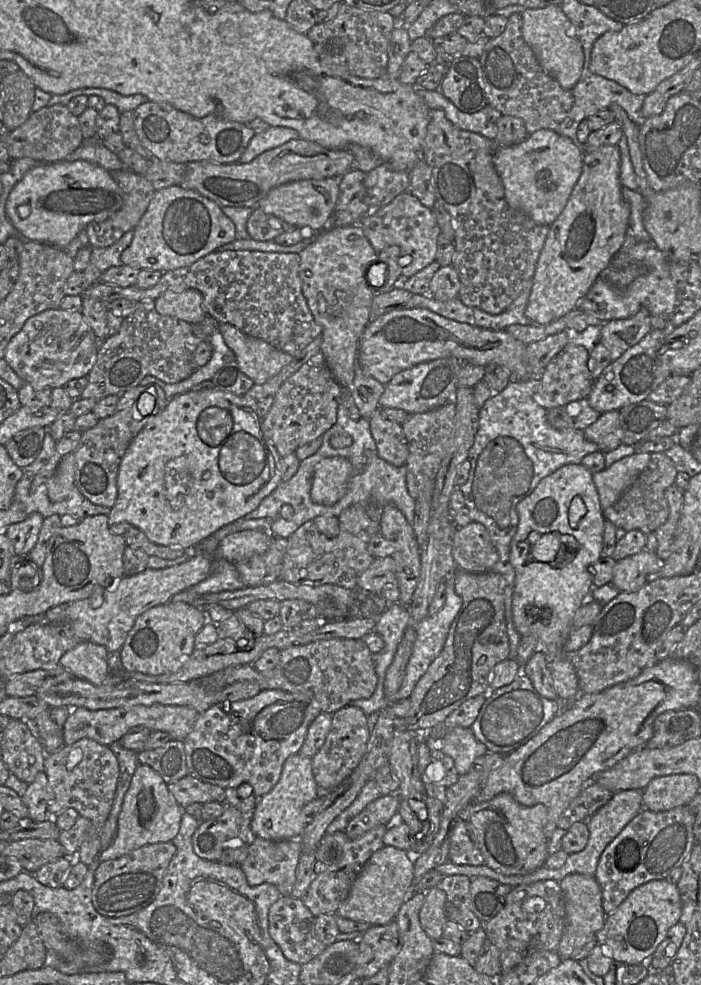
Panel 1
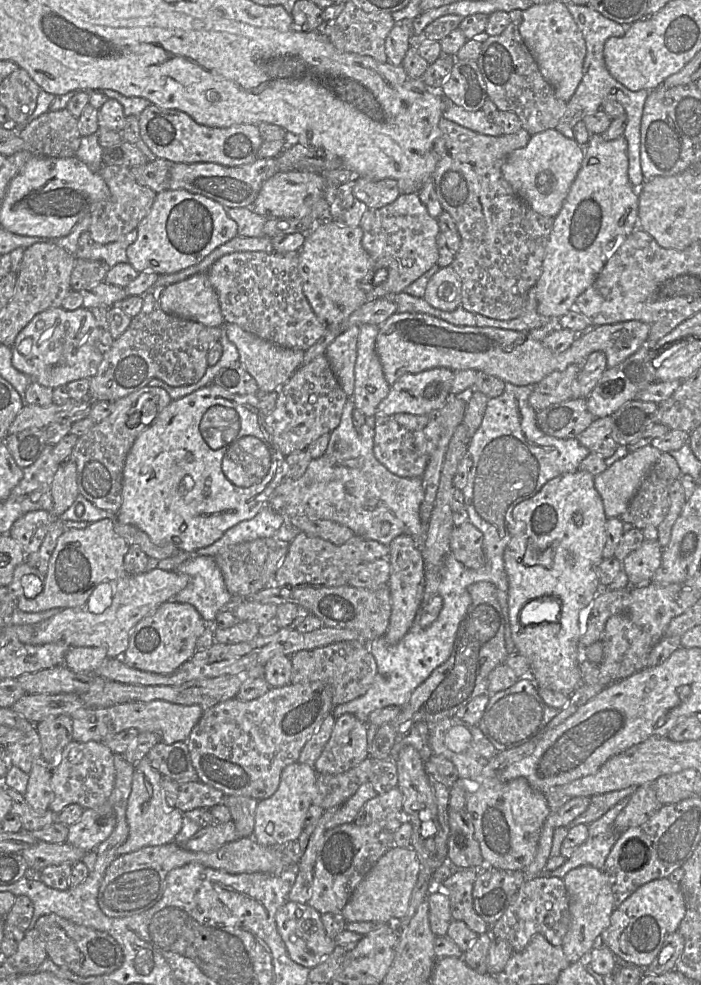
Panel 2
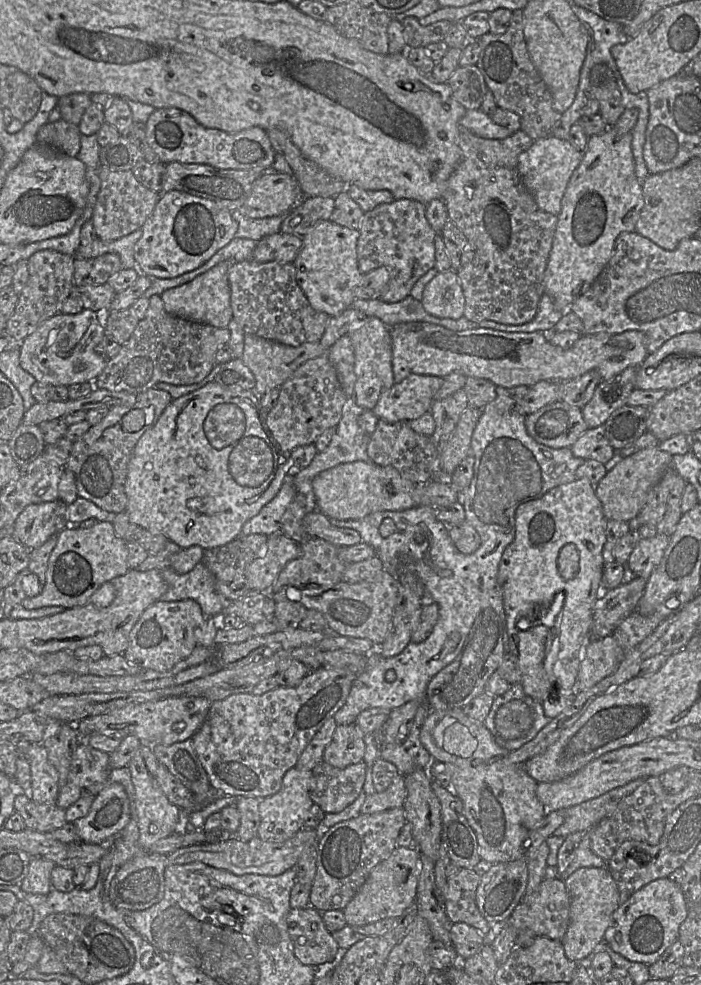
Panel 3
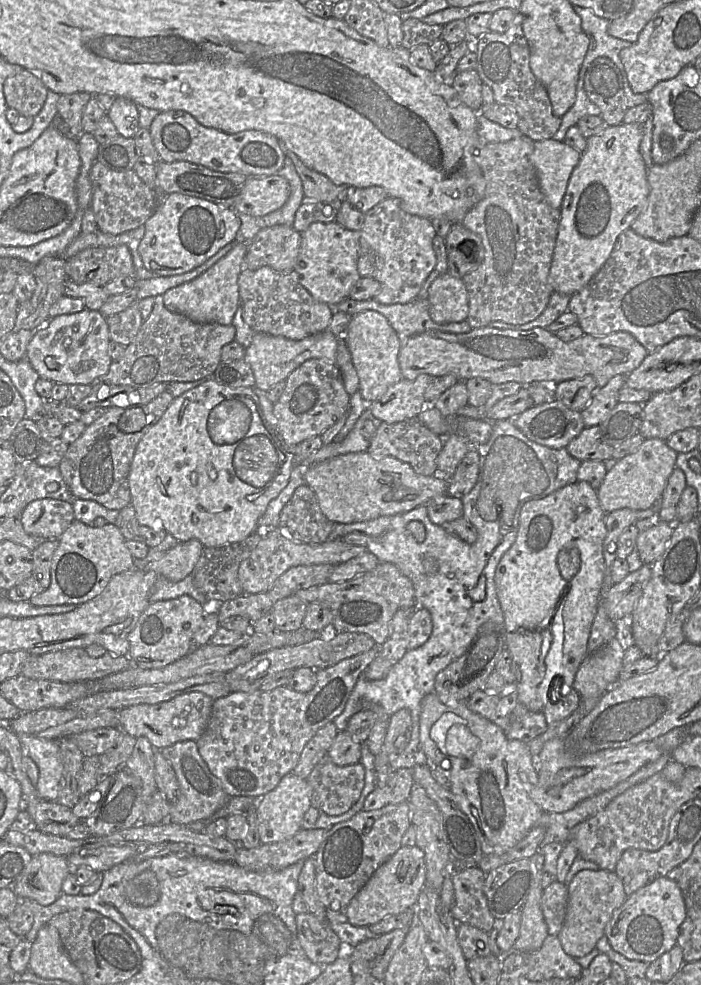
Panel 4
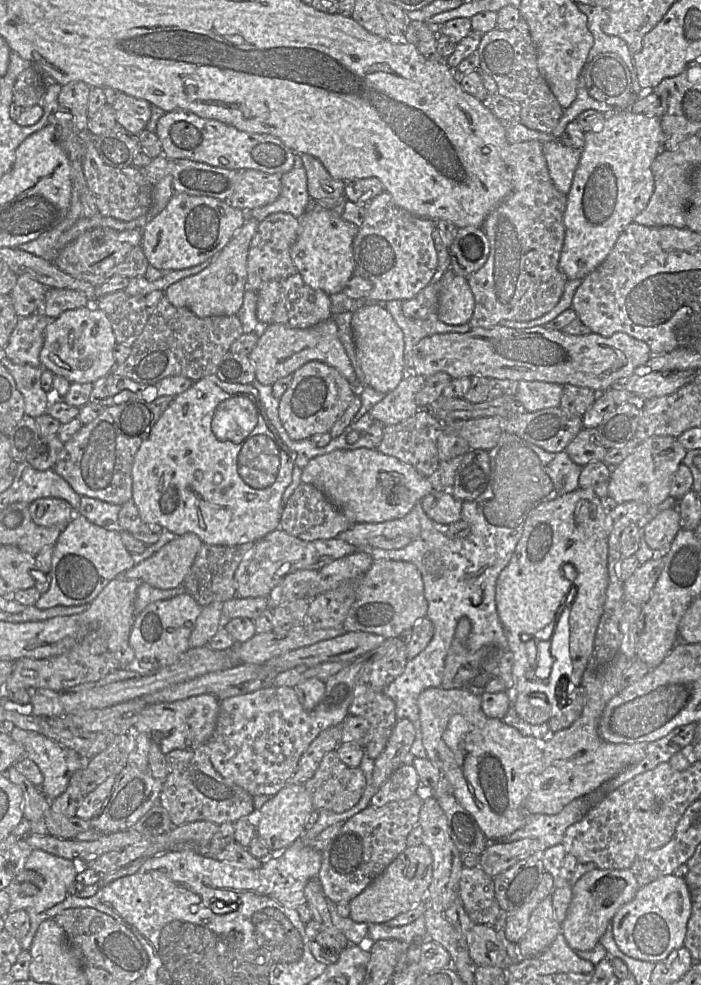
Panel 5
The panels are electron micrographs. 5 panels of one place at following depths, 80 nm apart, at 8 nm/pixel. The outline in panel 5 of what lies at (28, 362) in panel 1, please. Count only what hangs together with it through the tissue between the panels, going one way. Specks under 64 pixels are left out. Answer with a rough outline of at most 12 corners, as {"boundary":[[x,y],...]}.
{"boundary":[[89,304],[46,327],[43,369],[73,383],[112,373],[117,344]]}

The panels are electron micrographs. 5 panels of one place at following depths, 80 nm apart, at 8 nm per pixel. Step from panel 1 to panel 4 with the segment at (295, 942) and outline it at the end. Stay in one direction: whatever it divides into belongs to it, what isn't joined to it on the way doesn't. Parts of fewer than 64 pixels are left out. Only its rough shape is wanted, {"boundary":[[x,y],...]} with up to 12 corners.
{"boundary":[[312,913],[296,915],[307,957],[326,966],[338,958],[340,938]]}

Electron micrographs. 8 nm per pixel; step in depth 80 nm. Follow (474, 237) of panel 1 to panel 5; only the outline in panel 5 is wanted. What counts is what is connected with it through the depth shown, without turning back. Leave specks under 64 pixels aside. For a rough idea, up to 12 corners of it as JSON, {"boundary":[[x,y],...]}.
{"boundary":[[542,144],[502,150],[512,190],[485,219],[468,324],[551,311],[567,195]]}

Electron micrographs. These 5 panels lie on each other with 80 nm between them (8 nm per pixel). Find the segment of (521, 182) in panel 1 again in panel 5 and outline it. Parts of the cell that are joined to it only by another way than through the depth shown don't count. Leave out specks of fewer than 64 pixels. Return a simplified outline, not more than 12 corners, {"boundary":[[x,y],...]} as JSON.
{"boundary":[[559,140],[542,144],[555,187],[567,195],[581,150]]}

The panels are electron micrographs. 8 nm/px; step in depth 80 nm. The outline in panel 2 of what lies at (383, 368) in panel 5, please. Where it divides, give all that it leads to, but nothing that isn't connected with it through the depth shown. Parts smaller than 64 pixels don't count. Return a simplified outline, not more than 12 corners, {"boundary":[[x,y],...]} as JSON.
{"boundary":[[379,325],[360,326],[355,407],[375,416],[390,386],[376,351]]}

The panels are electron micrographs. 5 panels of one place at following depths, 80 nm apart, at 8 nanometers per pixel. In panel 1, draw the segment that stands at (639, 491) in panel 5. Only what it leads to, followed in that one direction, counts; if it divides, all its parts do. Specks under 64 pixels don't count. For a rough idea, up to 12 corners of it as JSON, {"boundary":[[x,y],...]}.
{"boundary":[[637,451],[593,474],[603,510],[647,467]]}

